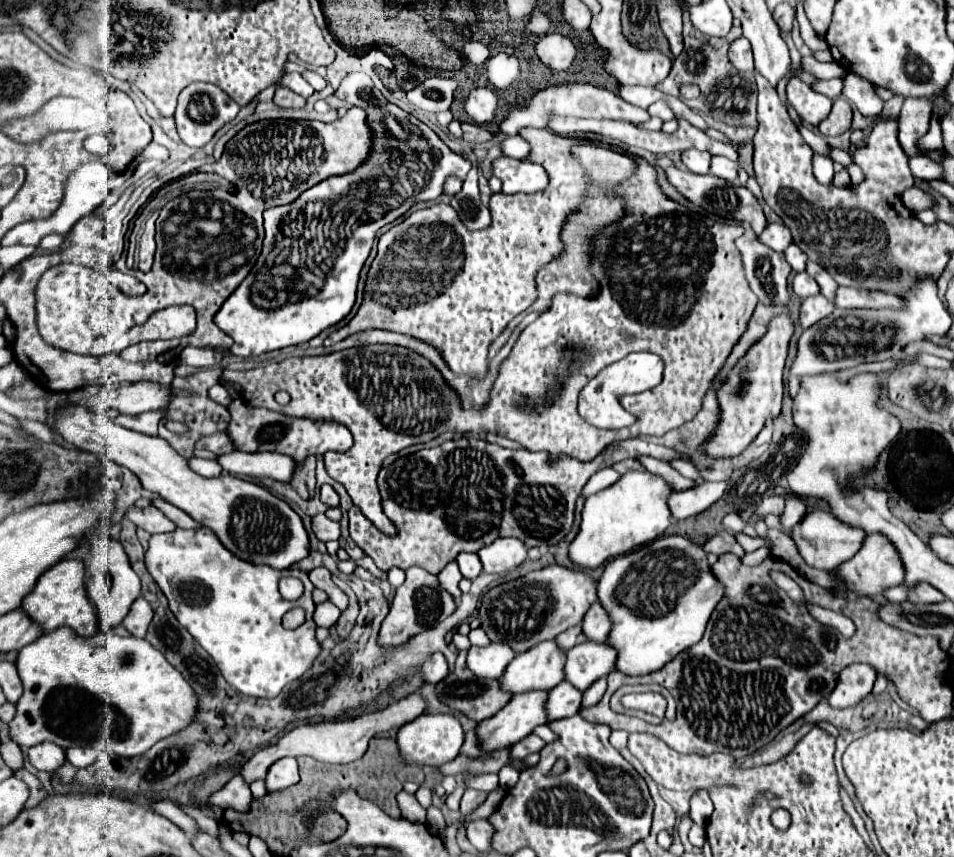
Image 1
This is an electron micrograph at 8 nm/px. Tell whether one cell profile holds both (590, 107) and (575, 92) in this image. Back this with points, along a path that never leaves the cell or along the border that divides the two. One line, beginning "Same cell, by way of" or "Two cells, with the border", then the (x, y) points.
Same cell, by way of (584, 99)

